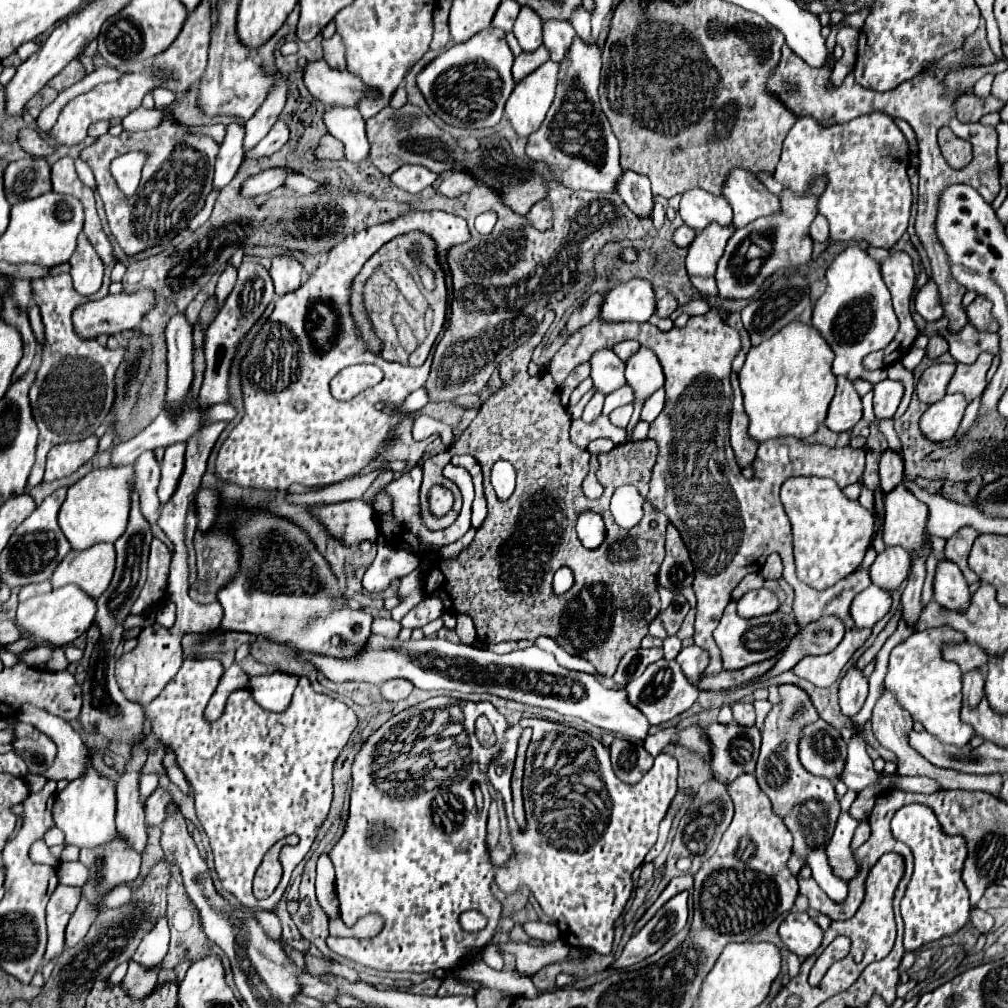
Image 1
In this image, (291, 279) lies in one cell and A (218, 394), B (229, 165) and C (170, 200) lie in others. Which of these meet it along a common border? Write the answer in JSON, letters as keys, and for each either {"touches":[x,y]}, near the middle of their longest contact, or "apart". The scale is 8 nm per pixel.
{"A":{"touches":[272,283]},"B":"apart","C":"apart"}

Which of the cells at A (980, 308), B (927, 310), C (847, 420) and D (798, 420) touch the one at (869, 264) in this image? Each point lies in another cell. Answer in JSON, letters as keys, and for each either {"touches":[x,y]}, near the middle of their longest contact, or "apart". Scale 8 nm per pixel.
{"A":"apart","B":"apart","C":{"touches":[845,377]},"D":{"touches":[828,346]}}

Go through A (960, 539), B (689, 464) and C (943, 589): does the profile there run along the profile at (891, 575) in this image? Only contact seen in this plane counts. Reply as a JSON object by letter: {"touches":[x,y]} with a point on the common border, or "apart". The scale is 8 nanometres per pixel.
{"A":"apart","B":{"touches":[869,576]},"C":"apart"}

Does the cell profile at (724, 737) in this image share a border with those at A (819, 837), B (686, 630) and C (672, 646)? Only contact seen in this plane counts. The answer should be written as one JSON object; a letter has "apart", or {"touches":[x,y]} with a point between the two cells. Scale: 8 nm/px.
{"A":{"touches":[758,753]},"B":"apart","C":"apart"}

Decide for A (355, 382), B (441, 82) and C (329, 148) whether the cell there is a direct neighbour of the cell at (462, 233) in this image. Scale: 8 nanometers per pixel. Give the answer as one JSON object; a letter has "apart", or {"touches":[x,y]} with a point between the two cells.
{"A":{"touches":[361,390]},"B":"apart","C":"apart"}

